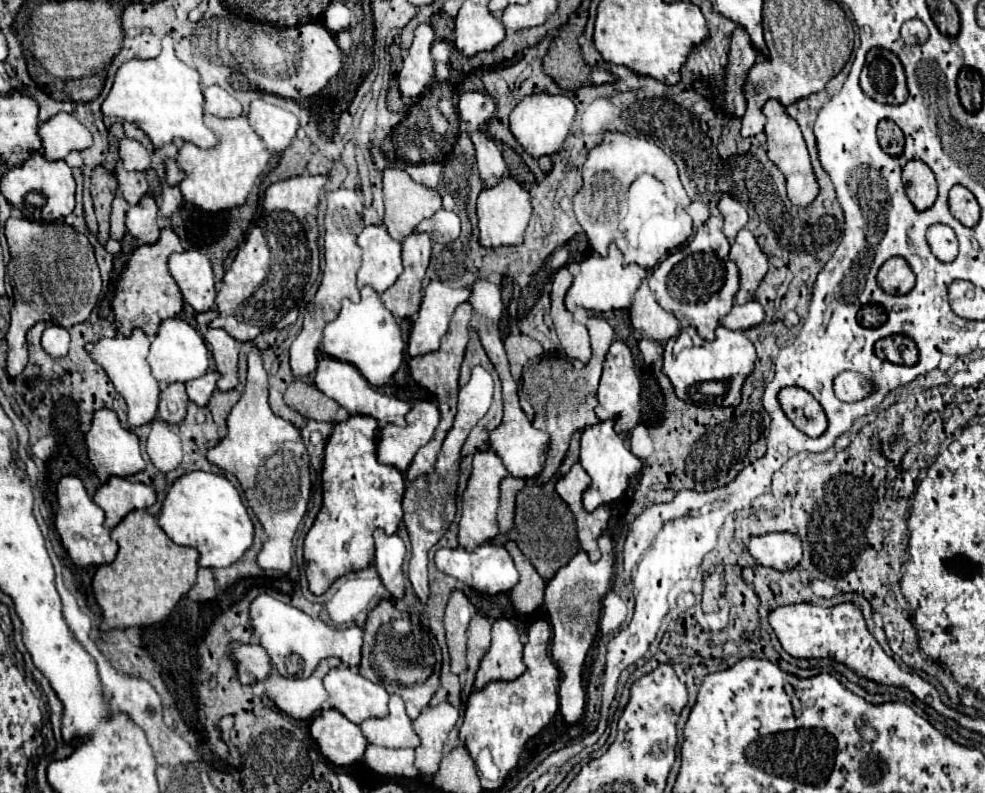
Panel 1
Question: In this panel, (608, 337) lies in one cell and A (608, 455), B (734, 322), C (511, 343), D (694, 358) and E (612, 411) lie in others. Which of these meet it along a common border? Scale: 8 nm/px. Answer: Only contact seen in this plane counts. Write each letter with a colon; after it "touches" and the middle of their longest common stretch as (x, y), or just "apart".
A: touches (590, 425)
B: apart
C: touches (527, 363)
D: apart
E: touches (599, 382)

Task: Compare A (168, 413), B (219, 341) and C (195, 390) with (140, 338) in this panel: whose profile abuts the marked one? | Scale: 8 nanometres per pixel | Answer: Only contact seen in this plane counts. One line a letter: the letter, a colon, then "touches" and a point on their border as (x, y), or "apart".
A: touches (158, 401)
B: apart
C: apart

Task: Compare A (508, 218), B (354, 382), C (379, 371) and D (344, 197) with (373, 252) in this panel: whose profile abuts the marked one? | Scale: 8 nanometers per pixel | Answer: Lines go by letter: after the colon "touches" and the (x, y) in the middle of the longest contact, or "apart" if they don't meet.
A: apart
B: apart
C: touches (371, 287)
D: touches (361, 258)

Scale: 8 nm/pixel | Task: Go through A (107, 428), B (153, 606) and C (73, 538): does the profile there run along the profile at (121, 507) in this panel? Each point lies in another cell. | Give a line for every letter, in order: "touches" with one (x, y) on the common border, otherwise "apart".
A: touches (116, 476)
B: touches (126, 516)
C: touches (103, 511)

